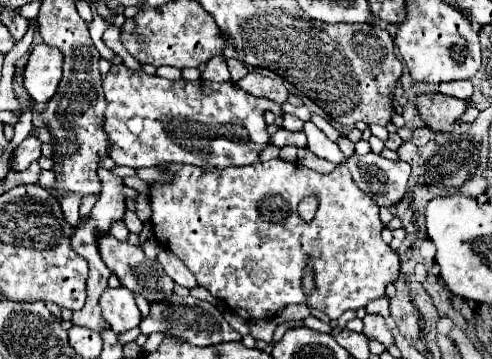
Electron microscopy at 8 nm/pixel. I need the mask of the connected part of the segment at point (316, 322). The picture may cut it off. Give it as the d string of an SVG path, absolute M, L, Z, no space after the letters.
M310 315L308 318L304 319L303 323L305 327L322 333L330 333L333 330L329 323L323 322L313 315Z

